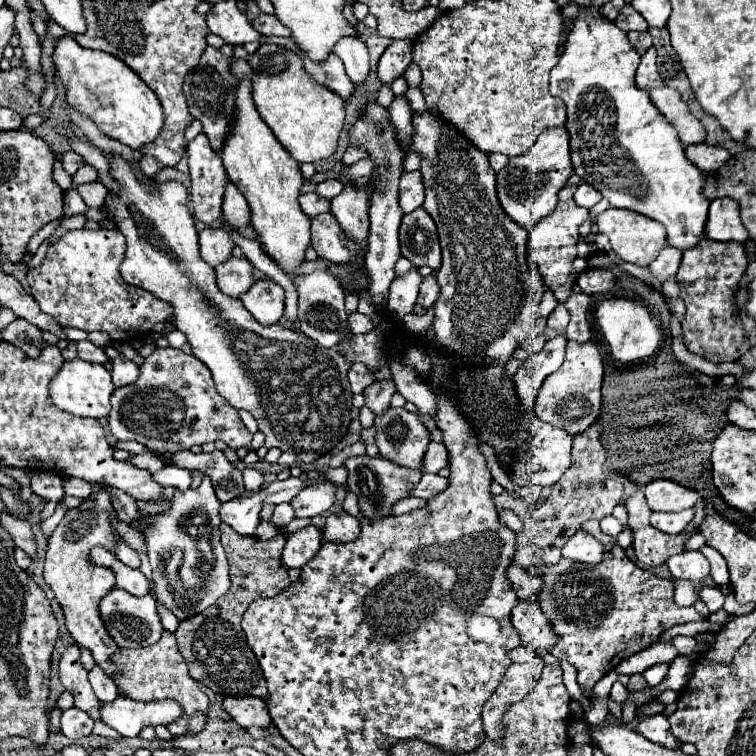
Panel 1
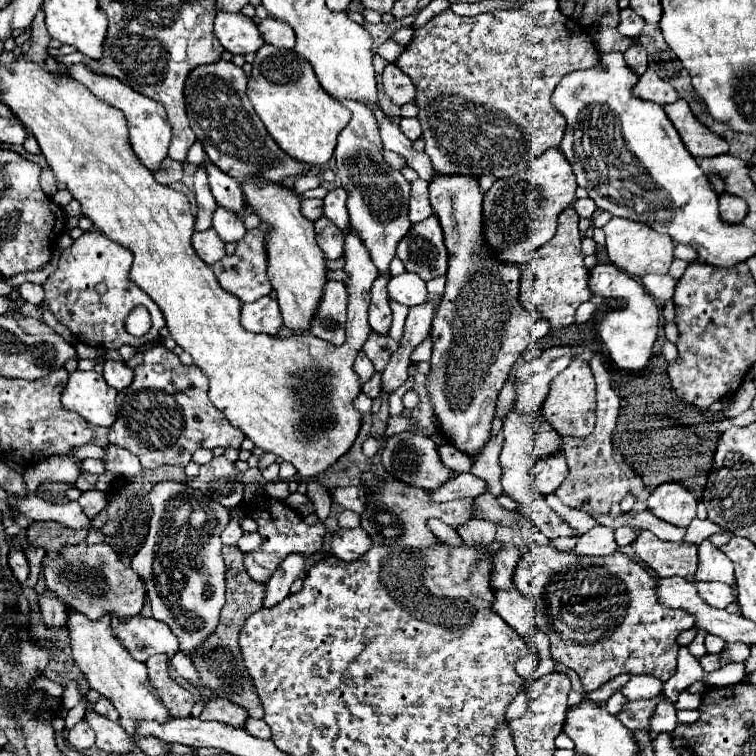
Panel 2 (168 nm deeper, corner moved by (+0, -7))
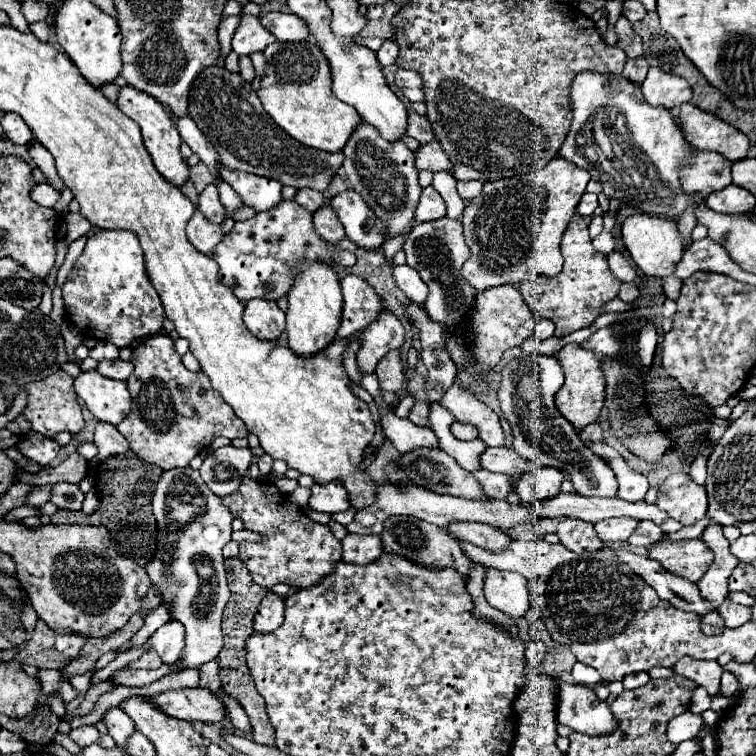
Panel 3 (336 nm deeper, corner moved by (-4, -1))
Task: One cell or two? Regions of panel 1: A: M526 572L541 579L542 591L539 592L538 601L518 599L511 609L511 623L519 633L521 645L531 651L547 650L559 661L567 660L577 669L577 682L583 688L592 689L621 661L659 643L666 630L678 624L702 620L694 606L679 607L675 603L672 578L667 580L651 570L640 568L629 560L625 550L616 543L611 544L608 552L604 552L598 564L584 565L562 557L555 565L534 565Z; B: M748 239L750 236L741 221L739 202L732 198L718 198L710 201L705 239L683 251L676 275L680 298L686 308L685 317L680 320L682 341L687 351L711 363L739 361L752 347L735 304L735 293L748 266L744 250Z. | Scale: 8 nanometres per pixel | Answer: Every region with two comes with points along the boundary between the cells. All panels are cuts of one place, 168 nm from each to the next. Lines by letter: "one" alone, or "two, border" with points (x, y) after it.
A: two, border (538, 601), (539, 607), (550, 623), (551, 629), (558, 636), (557, 643), (548, 651)
B: two, border (705, 238), (708, 237), (719, 241), (733, 240), (743, 244)

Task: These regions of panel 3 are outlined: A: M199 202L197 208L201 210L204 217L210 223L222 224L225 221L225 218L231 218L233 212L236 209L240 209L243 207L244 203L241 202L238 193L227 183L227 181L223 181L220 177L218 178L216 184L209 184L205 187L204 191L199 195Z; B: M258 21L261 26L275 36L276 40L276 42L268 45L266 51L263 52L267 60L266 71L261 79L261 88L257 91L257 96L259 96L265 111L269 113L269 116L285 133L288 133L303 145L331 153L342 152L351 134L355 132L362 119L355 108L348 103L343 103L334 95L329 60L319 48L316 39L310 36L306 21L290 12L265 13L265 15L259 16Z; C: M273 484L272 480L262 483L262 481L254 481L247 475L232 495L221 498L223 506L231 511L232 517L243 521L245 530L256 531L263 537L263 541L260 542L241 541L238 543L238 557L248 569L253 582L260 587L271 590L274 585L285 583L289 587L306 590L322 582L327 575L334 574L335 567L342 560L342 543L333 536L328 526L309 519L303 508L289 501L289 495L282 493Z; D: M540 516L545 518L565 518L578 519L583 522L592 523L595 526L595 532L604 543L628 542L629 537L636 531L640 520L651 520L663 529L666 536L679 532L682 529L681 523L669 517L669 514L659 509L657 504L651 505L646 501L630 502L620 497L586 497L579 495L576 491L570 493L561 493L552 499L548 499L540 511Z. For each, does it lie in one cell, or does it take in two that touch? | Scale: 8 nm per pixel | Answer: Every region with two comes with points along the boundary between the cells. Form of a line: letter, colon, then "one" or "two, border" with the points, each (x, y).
A: two, border (216, 184), (220, 202), (225, 207), (227, 216)
B: two, border (309, 36), (302, 41), (276, 41)
C: one
D: two, border (640, 519), (617, 516), (603, 518), (594, 524)

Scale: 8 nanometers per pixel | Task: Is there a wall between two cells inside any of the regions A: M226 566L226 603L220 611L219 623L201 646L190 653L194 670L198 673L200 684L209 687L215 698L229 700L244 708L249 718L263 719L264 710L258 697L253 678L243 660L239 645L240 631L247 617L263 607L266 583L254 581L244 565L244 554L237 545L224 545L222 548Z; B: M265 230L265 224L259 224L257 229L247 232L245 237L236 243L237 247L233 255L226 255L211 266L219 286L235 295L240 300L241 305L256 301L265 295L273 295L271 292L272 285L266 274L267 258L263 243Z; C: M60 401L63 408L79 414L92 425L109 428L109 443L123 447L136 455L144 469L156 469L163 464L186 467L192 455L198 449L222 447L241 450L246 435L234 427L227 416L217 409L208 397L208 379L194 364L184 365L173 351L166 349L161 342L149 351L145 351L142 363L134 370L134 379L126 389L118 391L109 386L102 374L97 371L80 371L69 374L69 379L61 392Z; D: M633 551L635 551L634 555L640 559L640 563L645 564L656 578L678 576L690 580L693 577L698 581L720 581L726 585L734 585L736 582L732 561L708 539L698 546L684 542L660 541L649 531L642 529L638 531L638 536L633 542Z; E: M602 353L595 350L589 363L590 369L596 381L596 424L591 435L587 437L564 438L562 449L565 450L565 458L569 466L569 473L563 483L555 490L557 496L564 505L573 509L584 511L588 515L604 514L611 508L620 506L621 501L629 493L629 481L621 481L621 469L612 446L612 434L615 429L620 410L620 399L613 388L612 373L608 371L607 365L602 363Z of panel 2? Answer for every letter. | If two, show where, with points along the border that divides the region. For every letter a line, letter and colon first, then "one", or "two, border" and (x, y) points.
A: one
B: one
C: two, border (118, 392), (115, 397), (117, 412), (115, 420), (110, 427)
D: two, border (698, 546), (697, 566), (694, 576)
E: one

